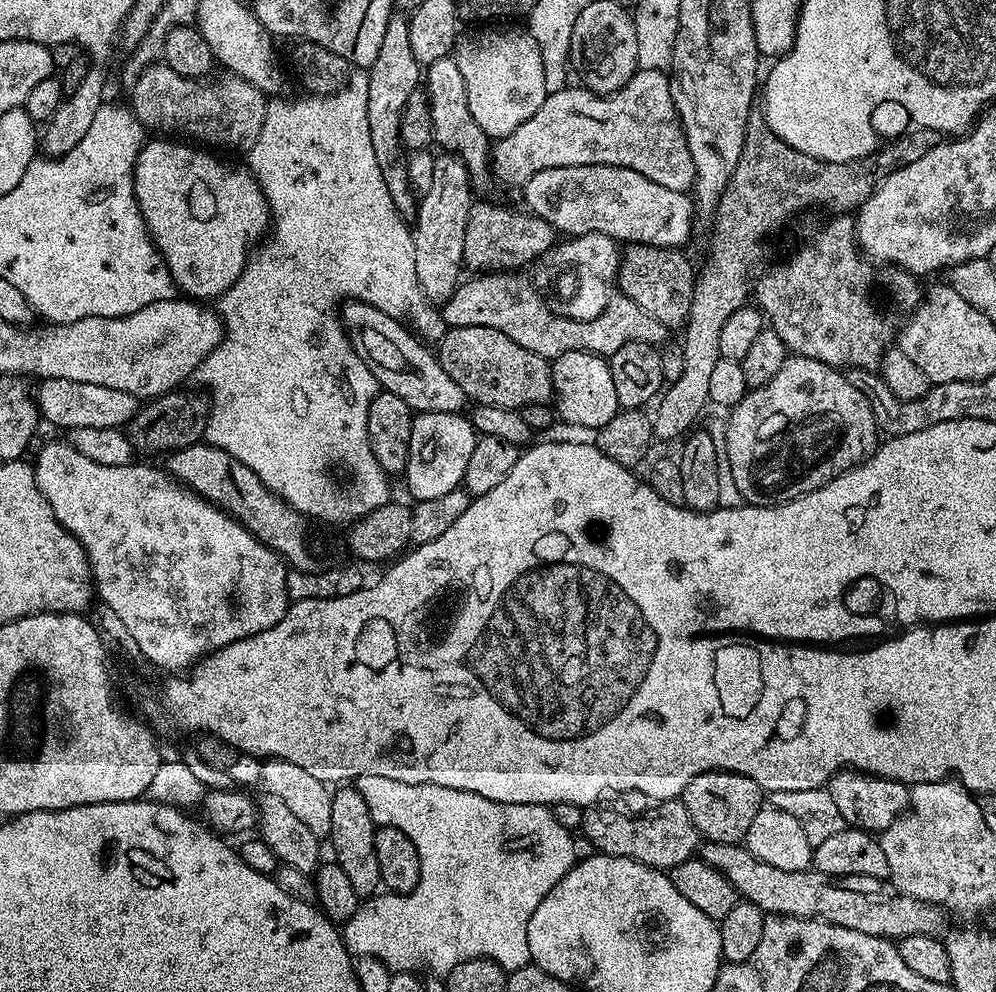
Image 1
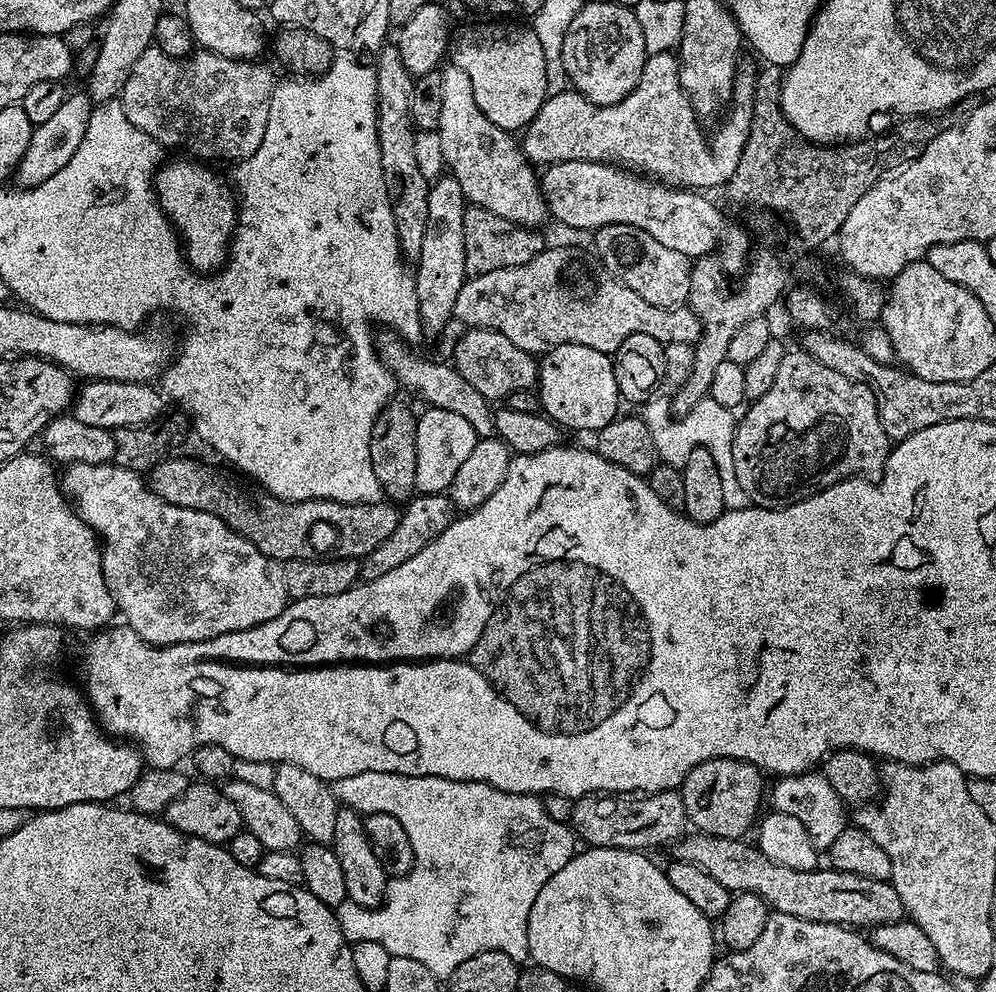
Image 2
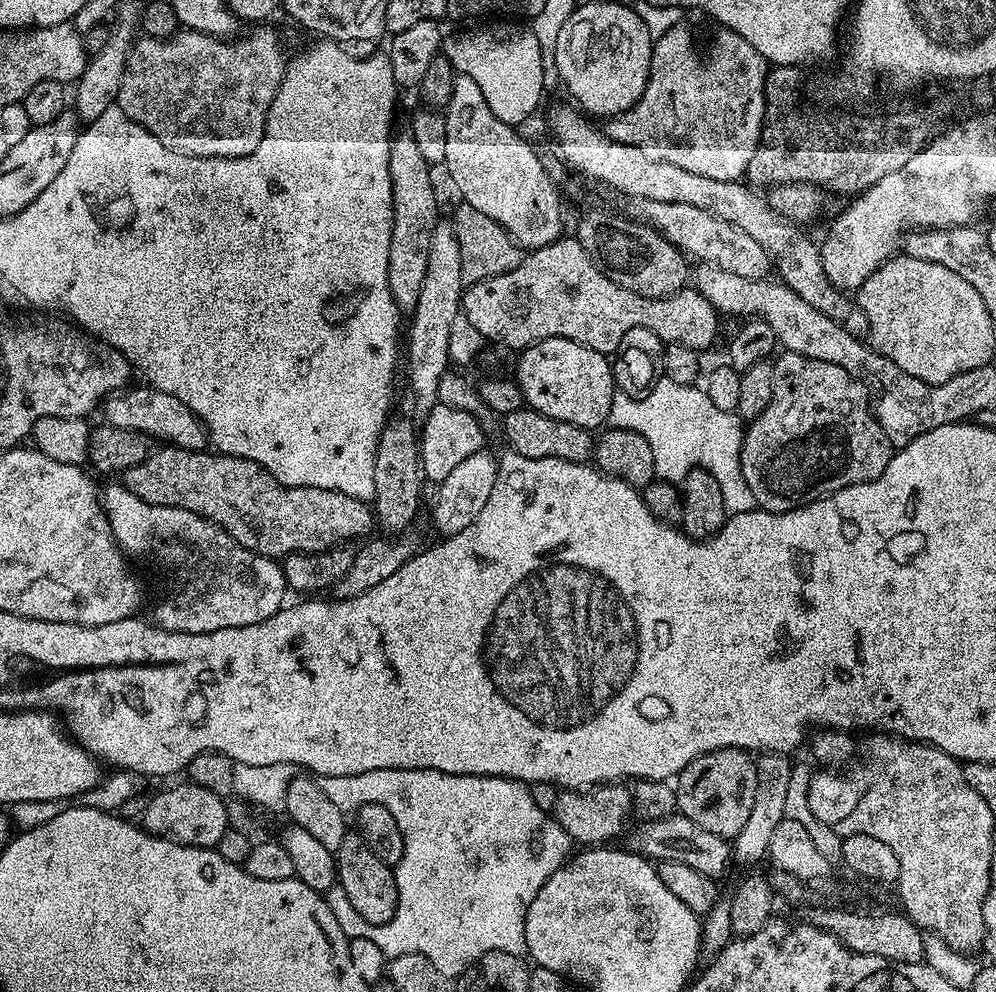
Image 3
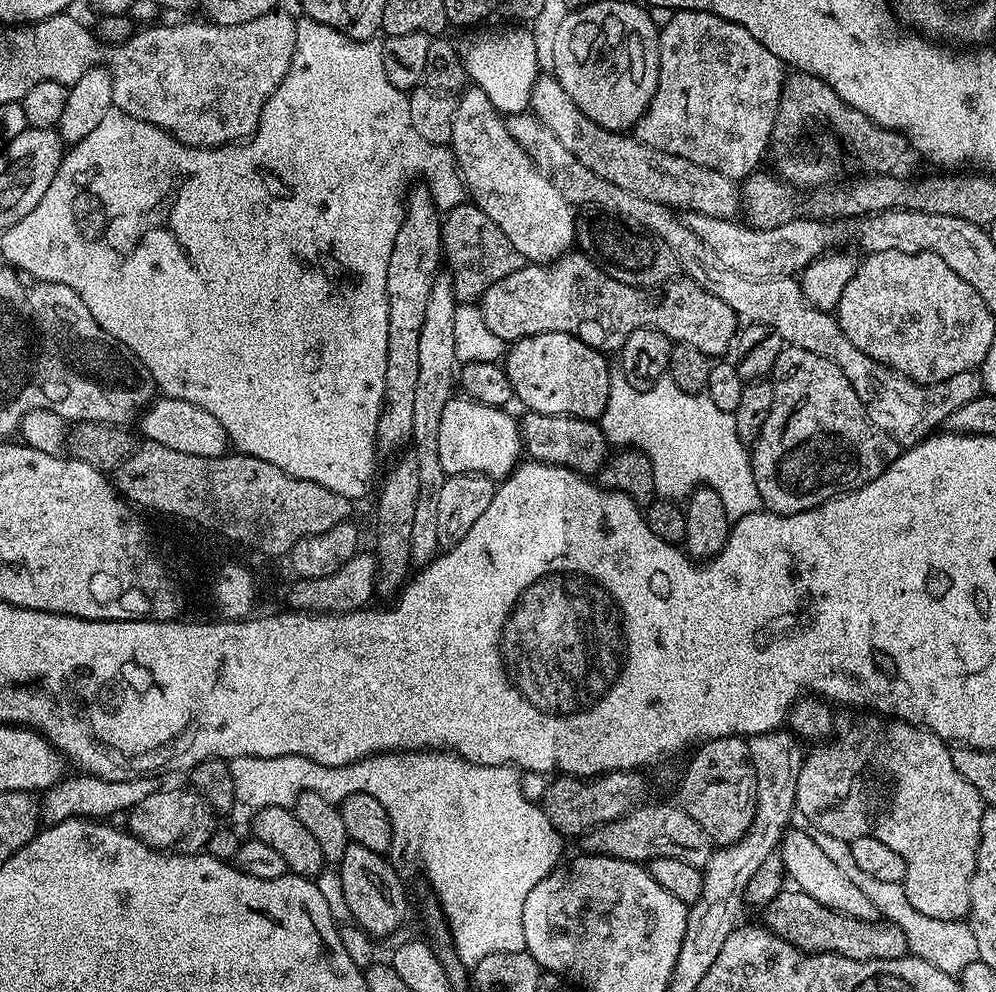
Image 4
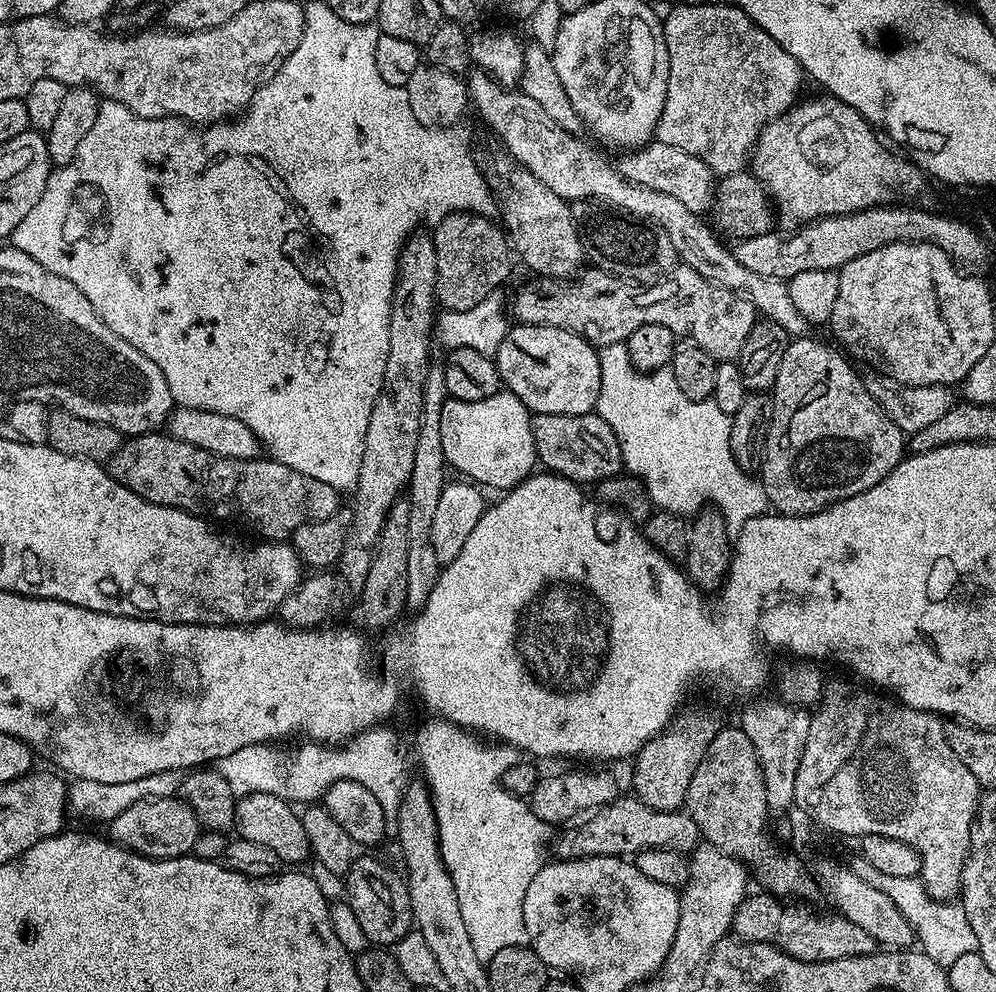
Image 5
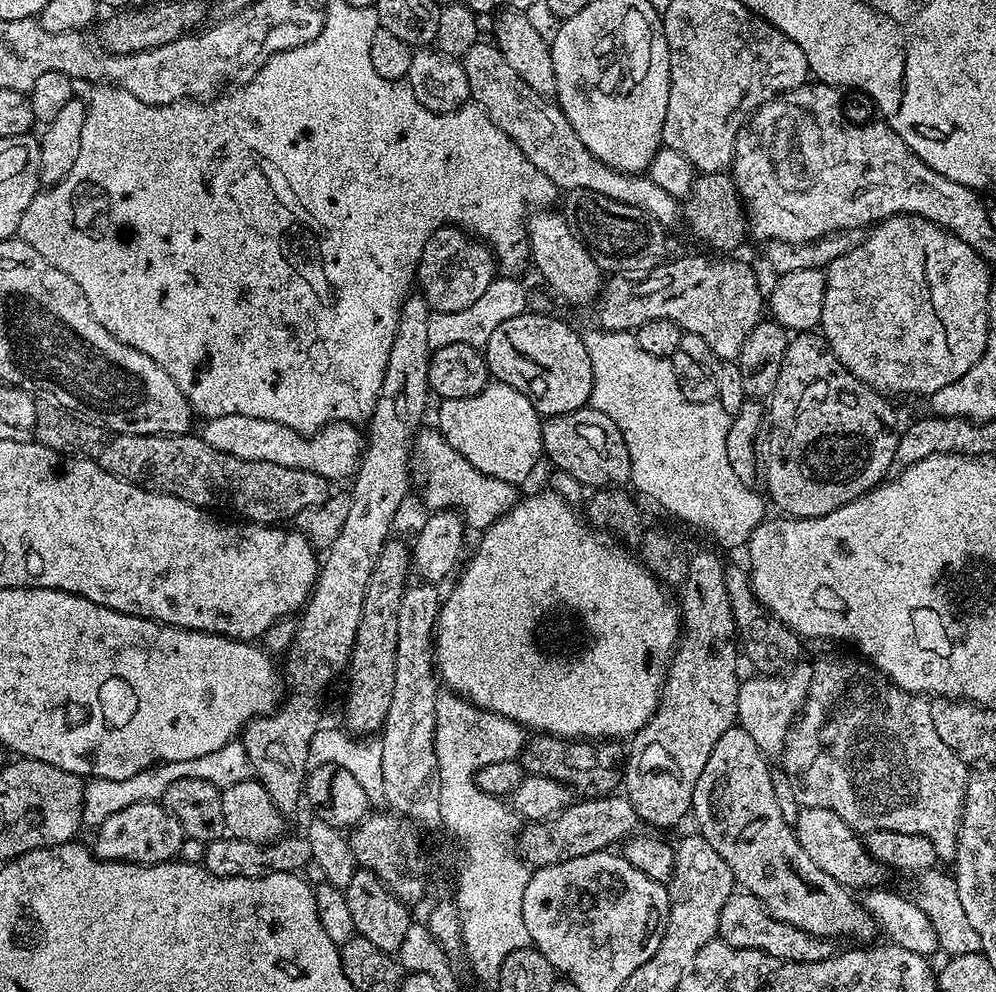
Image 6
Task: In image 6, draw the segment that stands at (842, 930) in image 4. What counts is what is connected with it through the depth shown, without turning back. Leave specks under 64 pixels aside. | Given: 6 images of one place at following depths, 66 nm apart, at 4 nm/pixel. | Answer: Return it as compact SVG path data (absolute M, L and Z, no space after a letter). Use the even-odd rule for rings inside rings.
M743 890L733 891L730 898L726 898L726 904L722 906L722 912L718 914L718 936L730 946L742 950L762 950L779 960L790 962L822 962L837 955L838 948L835 948L831 939L814 934L806 934L804 930L798 930L778 918L774 918L754 898L754 894Z

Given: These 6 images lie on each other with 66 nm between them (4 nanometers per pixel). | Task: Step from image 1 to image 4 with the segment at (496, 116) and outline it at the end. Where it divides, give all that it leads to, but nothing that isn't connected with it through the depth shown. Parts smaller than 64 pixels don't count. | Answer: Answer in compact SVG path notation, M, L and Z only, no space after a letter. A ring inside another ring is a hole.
M480 26L475 30L468 30L461 40L458 40L460 49L460 61L464 64L464 71L467 79L473 85L482 90L486 90L486 98L502 114L511 114L514 112L525 111L531 102L531 91L534 90L534 84L537 76L541 75L540 60L541 53L535 48L534 38L531 31L524 26L500 26L504 28L488 28L492 26Z

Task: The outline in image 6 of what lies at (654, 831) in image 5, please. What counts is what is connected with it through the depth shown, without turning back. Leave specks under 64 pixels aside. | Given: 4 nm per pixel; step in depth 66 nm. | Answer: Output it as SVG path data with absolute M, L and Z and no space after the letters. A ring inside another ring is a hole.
M623 794L584 798L581 801L581 804L569 804L551 820L528 822L519 829L518 855L525 864L533 869L545 868L551 864L566 862L570 858L582 858L586 854L602 852L627 840L639 829L636 827L641 827L639 814Z

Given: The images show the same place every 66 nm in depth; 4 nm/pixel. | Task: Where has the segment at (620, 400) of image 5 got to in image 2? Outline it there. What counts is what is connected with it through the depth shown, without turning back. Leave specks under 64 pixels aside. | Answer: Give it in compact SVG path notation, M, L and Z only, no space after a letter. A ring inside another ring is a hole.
M653 398L643 405L642 419L646 422L646 426L650 426L656 455L663 463L683 466L686 458L690 458L690 454L694 454L696 448L705 448L714 456L714 462L718 462L718 474L722 474L722 498L725 509L749 507L748 495L742 490L742 486L738 486L738 478L734 474L732 443L738 420L733 409L718 406L718 402L705 398L700 400L698 406L694 406L684 416L674 418L673 409L667 399Z

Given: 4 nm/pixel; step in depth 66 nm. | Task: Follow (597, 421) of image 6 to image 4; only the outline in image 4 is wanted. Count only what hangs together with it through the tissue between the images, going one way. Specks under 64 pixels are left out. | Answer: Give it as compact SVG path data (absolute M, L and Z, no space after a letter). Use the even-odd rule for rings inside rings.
M525 411L523 415L524 417L521 415L518 420L520 442L523 451L531 459L538 461L539 464L562 466L563 468L569 468L572 472L579 472L582 476L591 477L599 472L600 467L604 465L605 460L610 455L609 442L604 437L604 432L600 429L599 423L595 420L583 420L577 416L551 416L550 414L530 411Z

